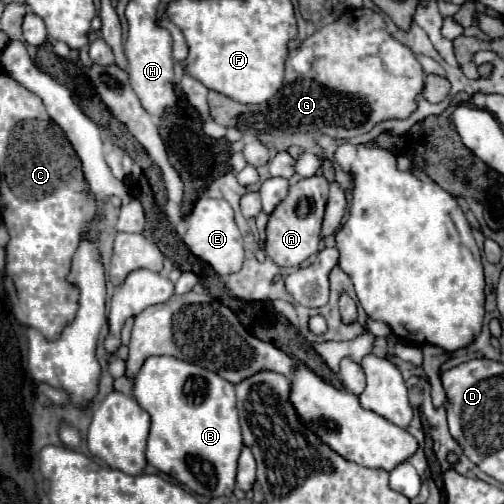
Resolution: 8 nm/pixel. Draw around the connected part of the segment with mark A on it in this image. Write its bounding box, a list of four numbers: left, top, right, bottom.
[266,175,330,267]

